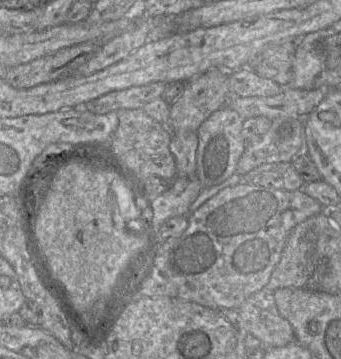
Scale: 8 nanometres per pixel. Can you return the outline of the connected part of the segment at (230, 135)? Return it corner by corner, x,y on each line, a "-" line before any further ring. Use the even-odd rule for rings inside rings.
224,105
212,113
197,130
197,178
202,188
217,186
236,173
237,164
245,150
245,140
242,137
243,119
240,115

